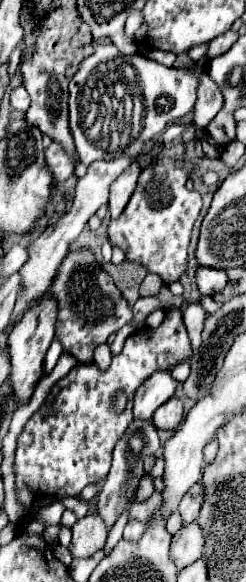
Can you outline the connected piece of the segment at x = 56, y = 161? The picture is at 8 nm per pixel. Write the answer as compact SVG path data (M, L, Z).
M50 144L46 148L46 166L48 166L48 172L50 172L54 184L66 182L74 172L74 168L72 168L74 162L68 160L68 156L60 148L60 144Z

